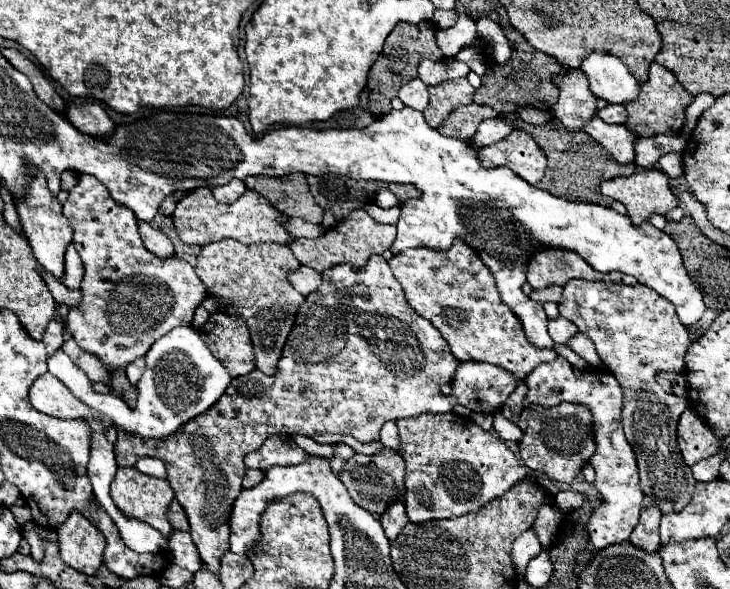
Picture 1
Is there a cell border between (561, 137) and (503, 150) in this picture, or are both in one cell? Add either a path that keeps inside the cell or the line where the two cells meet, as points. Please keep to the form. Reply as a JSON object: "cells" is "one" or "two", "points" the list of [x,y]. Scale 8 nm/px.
{"cells":"two","points":[[515,128],[528,132],[540,146],[544,155],[546,155],[546,172],[537,186]]}

